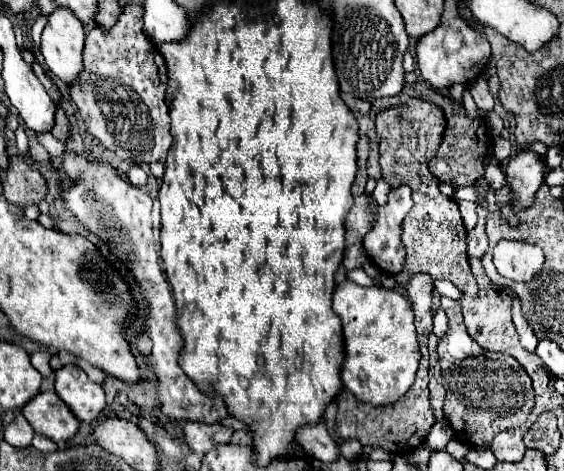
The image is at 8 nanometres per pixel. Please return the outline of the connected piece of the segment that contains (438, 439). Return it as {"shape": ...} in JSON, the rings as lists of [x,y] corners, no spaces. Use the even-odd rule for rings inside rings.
{"shape":[[[444,419],[442,425],[436,425],[436,423],[434,423],[434,427],[432,427],[430,435],[426,437],[426,443],[424,443],[424,445],[432,447],[432,449],[444,449],[446,443],[448,443],[452,437],[454,437],[454,431],[452,431],[452,427],[448,427],[448,423],[446,423],[446,419]]]}

